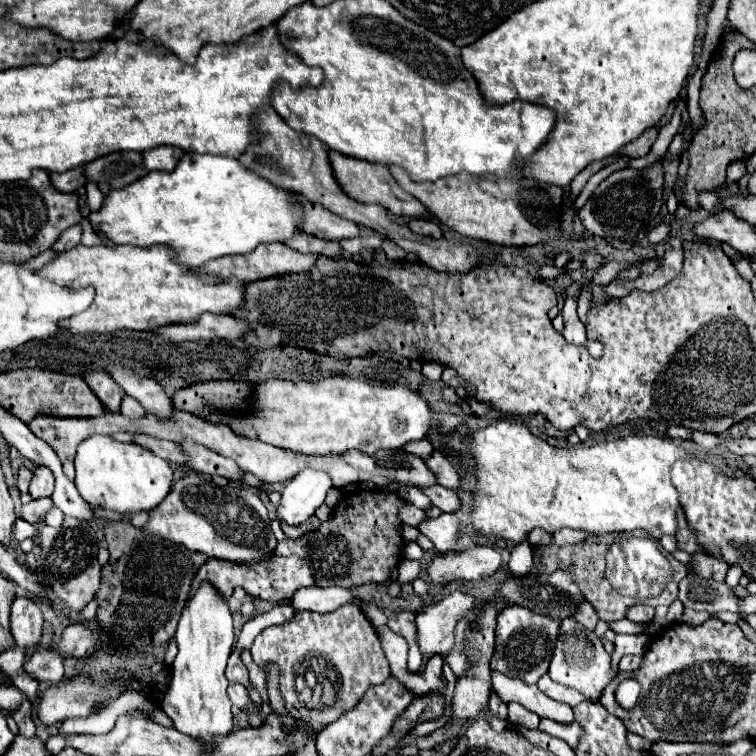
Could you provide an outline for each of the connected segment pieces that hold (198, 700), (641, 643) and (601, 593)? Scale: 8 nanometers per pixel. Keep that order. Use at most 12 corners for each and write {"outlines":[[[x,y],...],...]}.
{"outlines":[[[202,582],[182,610],[162,710],[188,736],[232,730],[228,600]],[[617,634],[611,666],[625,655],[642,655],[650,637],[647,634]],[[616,534],[544,546],[534,572],[568,570],[604,622],[636,602],[604,578]]]}

